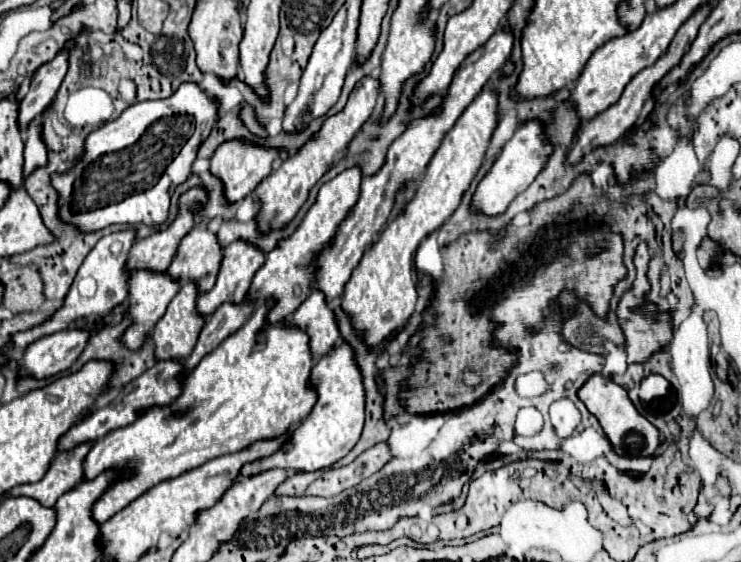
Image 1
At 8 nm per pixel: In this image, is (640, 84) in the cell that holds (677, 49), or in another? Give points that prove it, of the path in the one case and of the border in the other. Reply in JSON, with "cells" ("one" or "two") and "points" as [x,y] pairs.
{"cells":"one","points":[[659,70]]}

